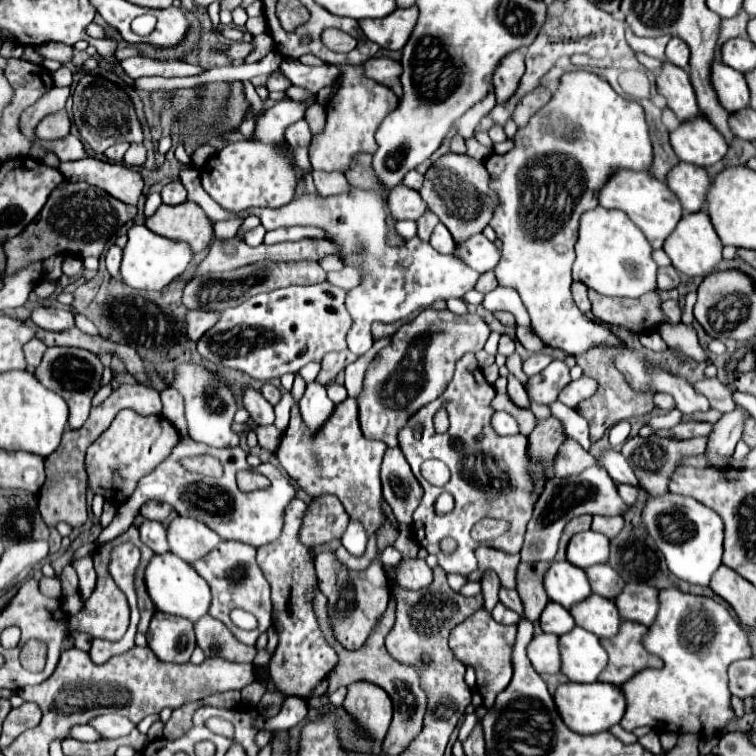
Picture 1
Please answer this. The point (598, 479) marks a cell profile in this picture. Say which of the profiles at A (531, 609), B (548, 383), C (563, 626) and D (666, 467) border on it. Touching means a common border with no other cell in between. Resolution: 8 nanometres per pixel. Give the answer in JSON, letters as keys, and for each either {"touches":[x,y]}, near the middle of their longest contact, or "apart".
{"A":{"touches":[541,560]},"B":"apart","C":"apart","D":"apart"}

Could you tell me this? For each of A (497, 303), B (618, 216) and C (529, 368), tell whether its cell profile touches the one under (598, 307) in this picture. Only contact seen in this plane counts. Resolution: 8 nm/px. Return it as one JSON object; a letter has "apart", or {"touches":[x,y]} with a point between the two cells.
{"A":"apart","B":{"touches":[620,296]},"C":"apart"}

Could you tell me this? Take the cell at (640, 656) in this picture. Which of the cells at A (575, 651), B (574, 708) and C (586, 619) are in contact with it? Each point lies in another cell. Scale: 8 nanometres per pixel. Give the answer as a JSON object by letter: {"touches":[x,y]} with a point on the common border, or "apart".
{"A":{"touches":[606,657]},"B":{"touches":[608,683]},"C":{"touches":[615,634]}}

